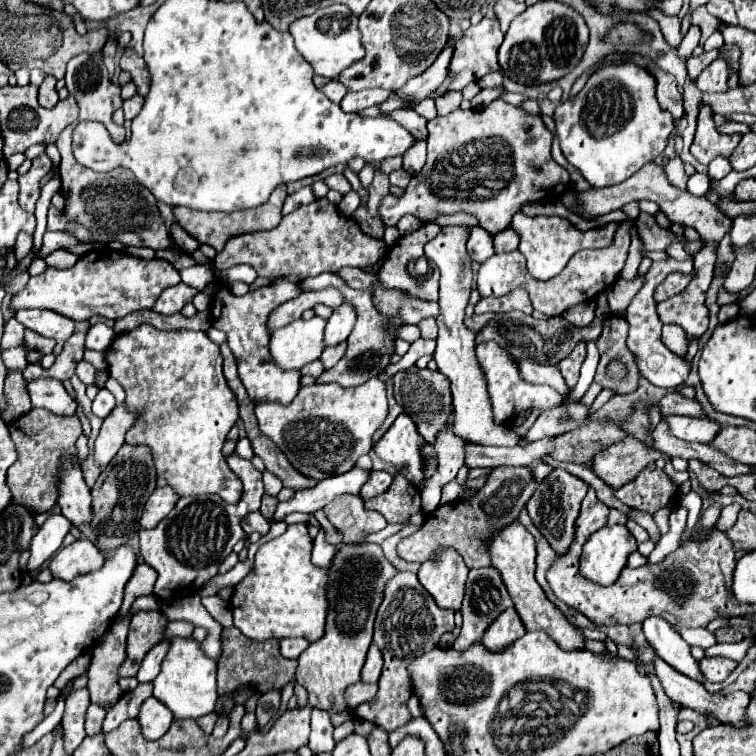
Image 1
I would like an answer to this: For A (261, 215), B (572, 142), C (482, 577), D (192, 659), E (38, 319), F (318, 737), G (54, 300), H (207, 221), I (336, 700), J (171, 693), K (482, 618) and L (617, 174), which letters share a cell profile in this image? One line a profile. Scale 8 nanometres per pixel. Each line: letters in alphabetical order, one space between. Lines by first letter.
A H
B L
C K
D J
E
F
G
I

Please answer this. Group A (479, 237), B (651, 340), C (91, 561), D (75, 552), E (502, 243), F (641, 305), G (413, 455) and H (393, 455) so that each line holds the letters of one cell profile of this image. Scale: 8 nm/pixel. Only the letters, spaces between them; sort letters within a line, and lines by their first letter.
A
B F
C D
E
G H

